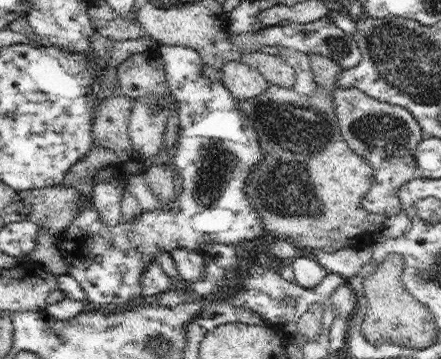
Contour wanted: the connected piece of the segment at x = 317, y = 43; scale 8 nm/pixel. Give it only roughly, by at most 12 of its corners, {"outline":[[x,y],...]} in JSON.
{"outline":[[323,16],[229,36],[245,50],[279,45],[354,68],[353,35]]}

